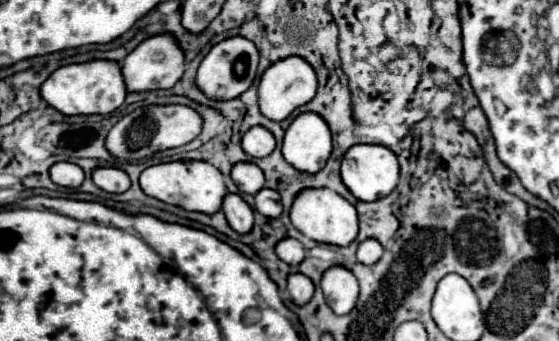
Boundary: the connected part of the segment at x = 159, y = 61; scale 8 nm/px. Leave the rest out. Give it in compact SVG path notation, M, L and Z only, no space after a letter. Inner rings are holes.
M150 36L144 42L140 42L122 62L122 74L128 92L172 88L182 78L184 68L186 58L182 56L182 48L178 48L178 40L174 40L174 36Z

